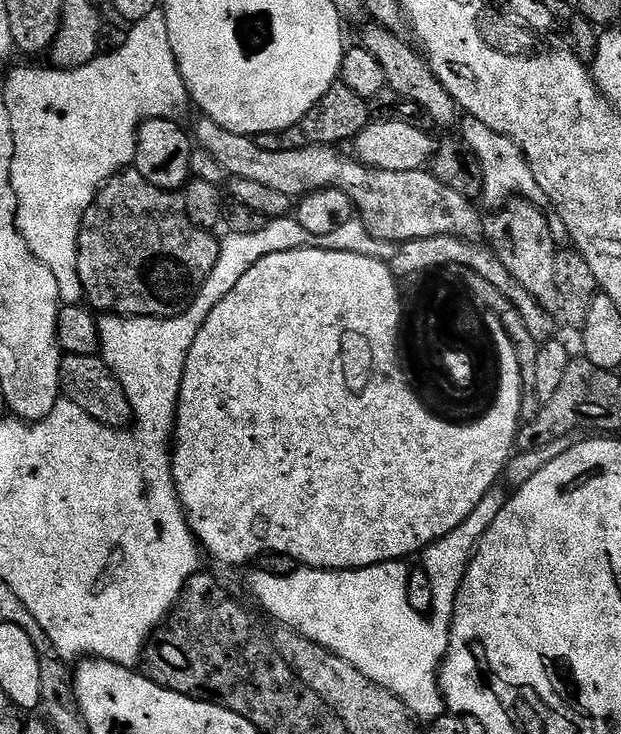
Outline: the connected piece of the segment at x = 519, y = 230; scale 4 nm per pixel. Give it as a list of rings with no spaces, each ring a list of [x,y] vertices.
[[[513,198],[507,205],[495,213],[492,225],[487,225],[486,236],[492,239],[491,251],[514,274],[514,278],[534,296],[543,308],[551,309],[558,298],[558,286],[554,274],[554,262],[558,243],[554,240],[548,225],[549,217],[540,213],[541,209],[532,202]]]

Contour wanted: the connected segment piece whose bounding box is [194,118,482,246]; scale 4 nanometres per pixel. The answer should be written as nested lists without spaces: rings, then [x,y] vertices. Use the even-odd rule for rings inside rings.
[[[200,118],[194,131],[194,140],[199,147],[206,149],[218,162],[218,166],[229,177],[246,182],[259,182],[261,186],[270,186],[270,190],[278,190],[278,194],[286,194],[290,198],[303,198],[310,192],[317,192],[323,188],[337,188],[352,199],[352,207],[358,213],[359,219],[364,221],[374,238],[385,240],[397,246],[421,240],[422,238],[438,238],[439,236],[456,236],[459,240],[475,241],[476,235],[481,235],[480,216],[471,208],[469,197],[450,190],[440,179],[432,175],[431,171],[394,172],[392,170],[378,170],[367,168],[351,155],[343,156],[343,151],[332,146],[318,148],[303,148],[302,150],[286,150],[285,152],[267,152],[251,136],[239,136],[222,126],[218,122],[207,118]]]

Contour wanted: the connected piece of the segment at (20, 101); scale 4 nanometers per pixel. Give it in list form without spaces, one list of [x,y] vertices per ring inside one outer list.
[[[157,10],[146,14],[144,20],[137,20],[127,29],[128,37],[126,38],[126,46],[122,46],[116,52],[106,52],[103,54],[98,54],[89,62],[86,66],[80,66],[78,68],[71,68],[69,70],[51,70],[52,72],[47,72],[44,68],[20,68],[17,72],[12,72],[8,76],[8,81],[5,82],[4,88],[2,88],[2,94],[6,98],[6,106],[10,110],[10,124],[14,126],[14,162],[12,163],[12,185],[14,186],[14,194],[16,195],[16,224],[20,228],[20,233],[23,234],[24,240],[30,246],[30,250],[34,253],[38,259],[41,260],[50,270],[50,274],[54,274],[54,278],[58,281],[58,290],[60,291],[61,301],[65,305],[70,304],[80,304],[84,300],[84,287],[78,276],[78,238],[80,237],[80,228],[84,225],[84,215],[86,210],[91,206],[94,201],[96,201],[96,196],[100,193],[100,189],[112,179],[113,176],[117,176],[119,172],[131,169],[133,167],[134,161],[136,159],[136,131],[140,129],[140,125],[146,120],[176,120],[179,117],[179,112],[183,110],[184,107],[189,107],[190,97],[188,94],[188,87],[184,85],[184,79],[182,74],[178,70],[178,62],[174,58],[174,50],[170,46],[170,34],[168,33],[168,27],[164,21],[163,11]]]

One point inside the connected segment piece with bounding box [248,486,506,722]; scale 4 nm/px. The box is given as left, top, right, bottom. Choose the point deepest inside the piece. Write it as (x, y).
(364, 616)

